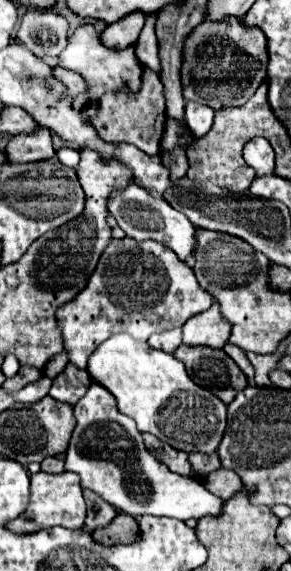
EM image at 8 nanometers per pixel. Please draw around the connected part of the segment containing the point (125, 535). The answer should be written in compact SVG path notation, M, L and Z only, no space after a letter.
M122 512L106 528L98 528L96 532L92 532L92 538L98 544L114 546L114 544L134 544L136 540L140 540L138 534L140 534L140 528L136 518Z

